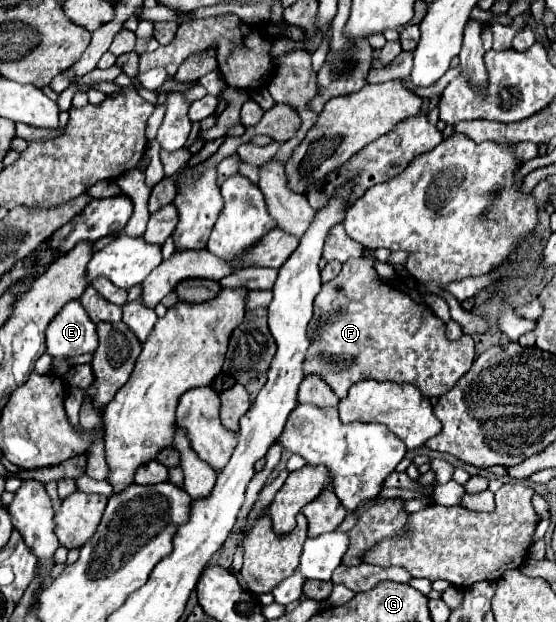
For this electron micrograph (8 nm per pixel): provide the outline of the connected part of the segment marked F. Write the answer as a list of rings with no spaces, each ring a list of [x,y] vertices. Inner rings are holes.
[[[372,252],[370,256],[350,258],[348,262],[344,262],[336,278],[322,284],[322,290],[314,300],[314,318],[308,326],[312,344],[304,362],[304,374],[322,374],[322,378],[330,384],[338,398],[346,398],[352,384],[368,378],[374,378],[378,382],[414,384],[426,398],[442,396],[470,370],[476,354],[474,340],[470,336],[460,336],[458,340],[450,342],[444,330],[446,326],[434,312],[426,310],[426,306],[414,302],[410,296],[380,282],[374,270]]]

